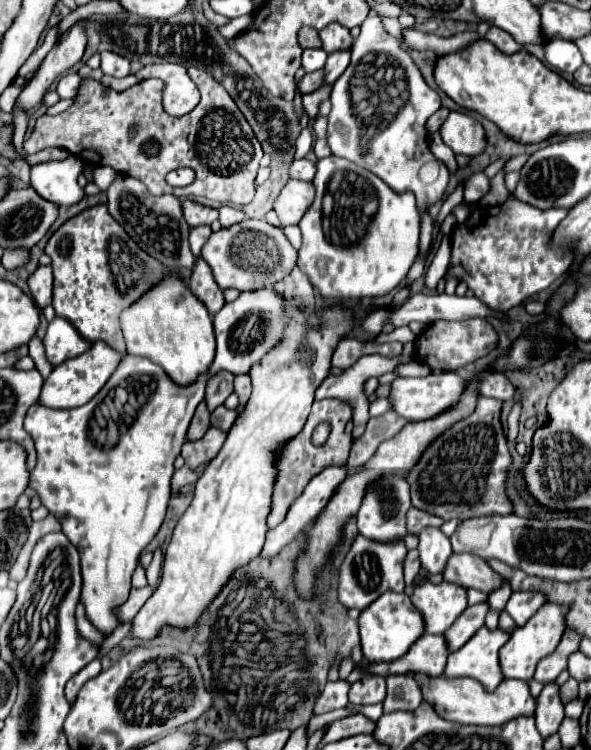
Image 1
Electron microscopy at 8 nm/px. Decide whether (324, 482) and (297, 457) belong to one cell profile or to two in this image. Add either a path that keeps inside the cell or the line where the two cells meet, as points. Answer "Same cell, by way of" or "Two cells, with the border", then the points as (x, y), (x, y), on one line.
Two cells, with the border (269, 529), (275, 528), (283, 522), (294, 500), (304, 492), (304, 488), (314, 476), (317, 476), (322, 470), (330, 466), (346, 467)

